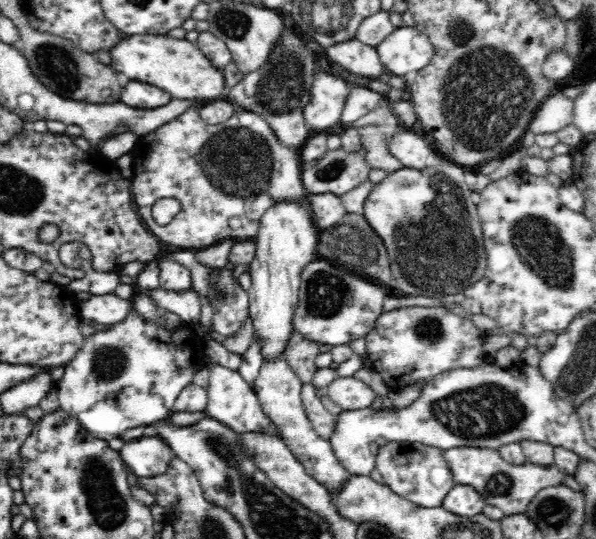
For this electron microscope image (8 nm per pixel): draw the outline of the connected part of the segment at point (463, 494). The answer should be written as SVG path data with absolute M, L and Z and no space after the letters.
M456 484L446 494L441 506L450 513L472 517L482 513L486 504L484 498L472 486Z

